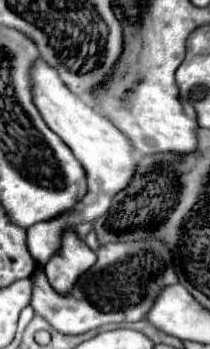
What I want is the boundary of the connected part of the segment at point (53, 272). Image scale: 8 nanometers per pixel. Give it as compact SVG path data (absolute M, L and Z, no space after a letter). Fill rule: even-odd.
M74 227L62 235L62 247L58 253L50 257L50 261L44 265L44 271L48 275L50 285L58 293L66 293L72 289L76 279L88 271L96 263L96 253L82 241Z

